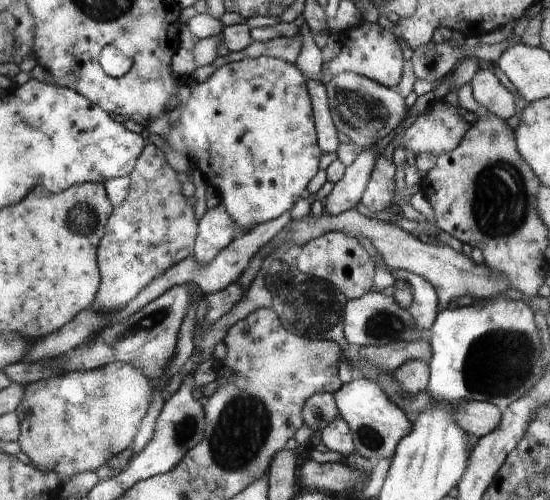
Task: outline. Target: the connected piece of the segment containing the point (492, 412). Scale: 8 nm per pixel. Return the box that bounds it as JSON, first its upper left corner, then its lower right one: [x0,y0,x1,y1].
[456,401,502,438]

